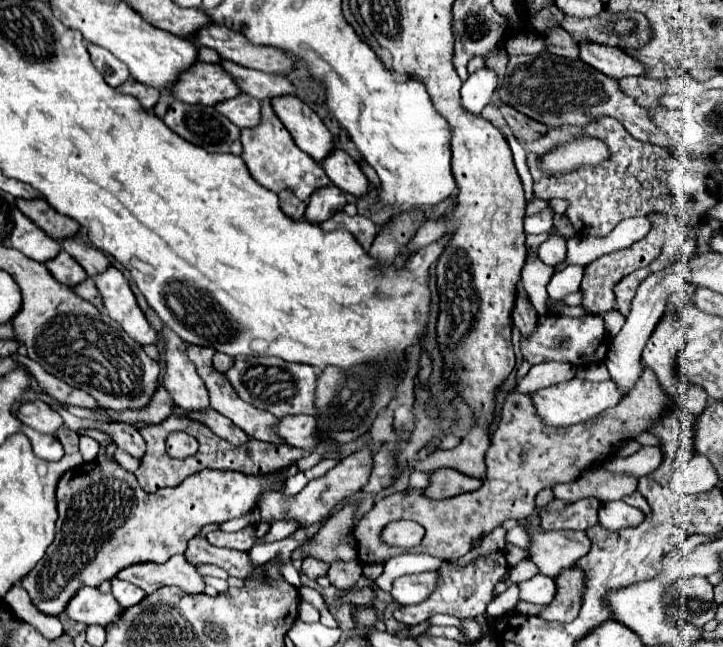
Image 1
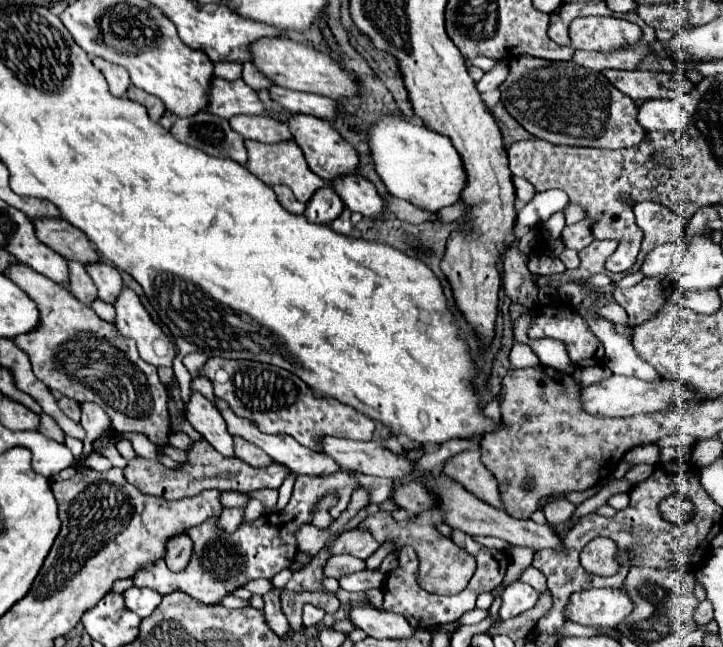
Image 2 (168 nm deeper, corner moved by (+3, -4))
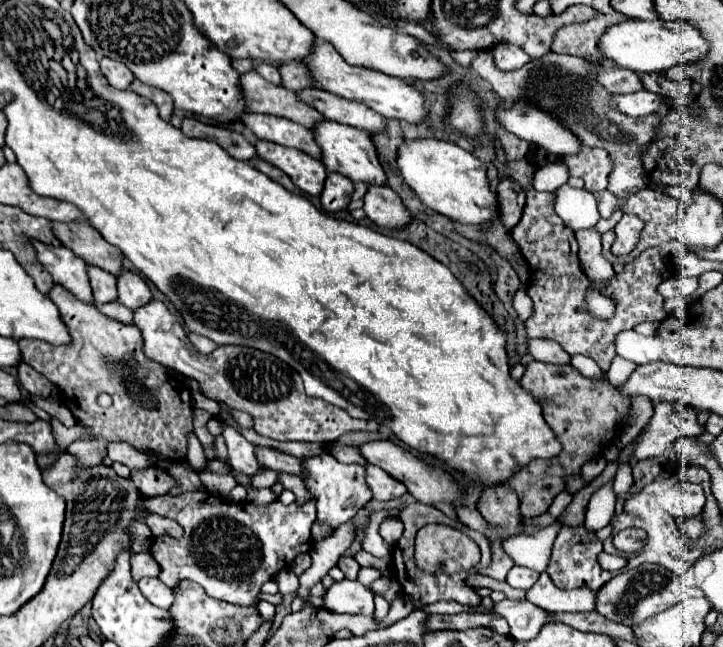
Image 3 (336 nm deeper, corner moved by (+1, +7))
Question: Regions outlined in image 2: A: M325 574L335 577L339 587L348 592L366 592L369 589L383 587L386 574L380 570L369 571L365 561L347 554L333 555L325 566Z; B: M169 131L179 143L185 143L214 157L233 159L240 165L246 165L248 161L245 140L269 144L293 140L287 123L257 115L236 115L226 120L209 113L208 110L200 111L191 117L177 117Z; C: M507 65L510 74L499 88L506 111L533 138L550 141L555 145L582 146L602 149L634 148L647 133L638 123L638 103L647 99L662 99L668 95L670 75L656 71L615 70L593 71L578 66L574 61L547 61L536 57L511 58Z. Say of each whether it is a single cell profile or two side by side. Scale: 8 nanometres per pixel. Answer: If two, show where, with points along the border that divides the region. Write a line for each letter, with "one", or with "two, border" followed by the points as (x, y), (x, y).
A: two, border (365, 568), (342, 574), (338, 579)
B: two, border (229, 120), (229, 125), (244, 140)
C: two, border (603, 72), (619, 90), (637, 103)

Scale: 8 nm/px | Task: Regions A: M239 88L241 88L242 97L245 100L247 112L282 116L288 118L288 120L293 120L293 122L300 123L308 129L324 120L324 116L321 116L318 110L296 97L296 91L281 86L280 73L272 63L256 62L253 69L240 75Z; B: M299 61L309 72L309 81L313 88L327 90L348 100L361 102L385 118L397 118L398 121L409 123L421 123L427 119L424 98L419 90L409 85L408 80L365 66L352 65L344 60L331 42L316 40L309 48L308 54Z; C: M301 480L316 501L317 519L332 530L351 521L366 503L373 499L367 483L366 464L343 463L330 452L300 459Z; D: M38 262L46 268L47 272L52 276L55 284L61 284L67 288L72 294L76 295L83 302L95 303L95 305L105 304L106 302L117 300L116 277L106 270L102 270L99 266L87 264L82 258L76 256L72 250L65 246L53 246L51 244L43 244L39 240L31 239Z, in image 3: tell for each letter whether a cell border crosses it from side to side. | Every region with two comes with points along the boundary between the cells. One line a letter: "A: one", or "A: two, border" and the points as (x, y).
A: two, border (253, 68), (268, 81), (280, 85)
B: one
C: one
D: two, border (87, 264), (86, 273), (94, 302)

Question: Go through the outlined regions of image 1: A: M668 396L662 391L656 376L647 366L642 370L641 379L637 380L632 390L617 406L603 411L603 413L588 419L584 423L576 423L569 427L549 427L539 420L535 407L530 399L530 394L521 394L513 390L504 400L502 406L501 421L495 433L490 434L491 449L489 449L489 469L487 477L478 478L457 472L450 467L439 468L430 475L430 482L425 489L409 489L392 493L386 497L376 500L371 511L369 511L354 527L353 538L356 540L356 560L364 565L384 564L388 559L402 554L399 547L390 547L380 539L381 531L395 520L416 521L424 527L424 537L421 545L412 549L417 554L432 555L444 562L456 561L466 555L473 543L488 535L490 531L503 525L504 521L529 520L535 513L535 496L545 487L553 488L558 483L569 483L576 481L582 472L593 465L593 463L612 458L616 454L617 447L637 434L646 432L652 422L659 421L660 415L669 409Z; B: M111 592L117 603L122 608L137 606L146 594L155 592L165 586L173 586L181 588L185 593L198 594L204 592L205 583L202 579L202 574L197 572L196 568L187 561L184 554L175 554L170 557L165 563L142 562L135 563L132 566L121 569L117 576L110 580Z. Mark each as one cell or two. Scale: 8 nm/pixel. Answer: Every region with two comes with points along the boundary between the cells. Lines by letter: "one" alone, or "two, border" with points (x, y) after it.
A: two, border (484, 478), (482, 483), (474, 490), (446, 498), (431, 498), (424, 492), (424, 489)
B: two, border (115, 576), (136, 584), (146, 593)

